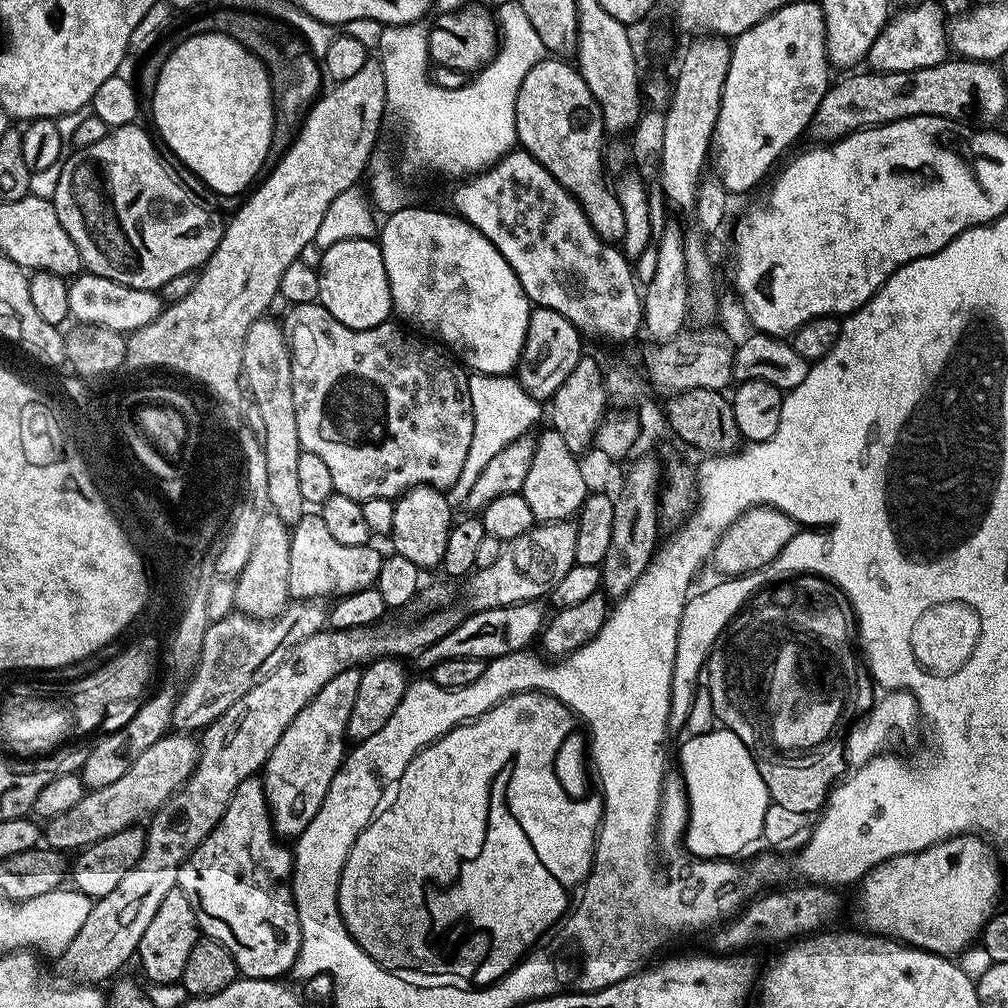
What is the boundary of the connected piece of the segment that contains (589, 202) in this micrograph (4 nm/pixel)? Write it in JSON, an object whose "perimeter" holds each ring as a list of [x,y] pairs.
{"perimeter":[[[545,58],[536,63],[534,70],[530,70],[530,74],[526,74],[526,78],[522,78],[522,86],[518,86],[518,102],[516,103],[516,139],[519,147],[523,151],[529,152],[538,162],[542,162],[542,166],[546,166],[546,170],[550,170],[550,174],[554,174],[554,178],[558,178],[558,182],[562,182],[562,186],[566,186],[566,190],[572,192],[572,195],[579,200],[580,205],[584,207],[584,212],[588,215],[588,220],[594,226],[594,230],[605,242],[620,242],[623,241],[626,234],[626,217],[622,215],[622,206],[618,202],[615,191],[610,187],[610,184],[608,188],[607,182],[604,181],[604,172],[606,173],[606,141],[604,142],[604,136],[606,137],[606,129],[602,110],[598,106],[594,94],[590,94],[590,86],[586,86],[579,67],[573,66],[564,58]]]}

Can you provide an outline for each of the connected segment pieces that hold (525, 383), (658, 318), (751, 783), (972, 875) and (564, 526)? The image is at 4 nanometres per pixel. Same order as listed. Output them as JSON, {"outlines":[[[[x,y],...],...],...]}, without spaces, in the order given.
{"outlines":[[[[533,307],[528,313],[526,342],[518,365],[518,379],[526,394],[541,402],[551,401],[558,386],[566,382],[570,370],[578,366],[582,355],[580,340],[582,341],[582,333],[569,320],[562,318],[558,310]]],[[[668,224],[661,232],[659,229],[658,239],[654,244],[657,250],[657,266],[654,278],[642,292],[644,306],[642,328],[645,333],[649,332],[656,342],[673,340],[679,332],[685,331],[684,319],[689,319],[690,316],[690,285],[686,274],[685,235],[685,229],[680,229],[676,224]]],[[[716,726],[706,733],[689,735],[680,748],[680,770],[684,780],[684,796],[687,800],[688,822],[684,845],[694,857],[711,854],[714,859],[735,859],[760,836],[760,829],[770,809],[766,784],[760,777],[751,747],[734,732]]],[[[965,834],[951,836],[917,852],[889,856],[859,881],[855,889],[856,916],[869,933],[898,940],[901,944],[909,944],[912,948],[921,948],[939,956],[959,957],[959,952],[971,946],[972,939],[975,936],[977,939],[983,933],[986,922],[1001,907],[1000,891],[1004,888],[1004,880],[1000,877],[1000,864],[992,857],[991,851],[993,849],[987,840]]],[[[550,520],[547,522],[536,522],[526,534],[518,534],[518,538],[507,541],[504,544],[502,554],[498,554],[498,559],[491,566],[476,568],[463,581],[464,584],[464,604],[468,607],[469,613],[490,610],[491,608],[501,608],[511,604],[521,604],[523,600],[539,601],[540,596],[547,597],[552,588],[558,582],[558,578],[563,578],[566,570],[570,570],[576,563],[574,558],[574,538],[576,537],[576,526],[572,520]]]]}

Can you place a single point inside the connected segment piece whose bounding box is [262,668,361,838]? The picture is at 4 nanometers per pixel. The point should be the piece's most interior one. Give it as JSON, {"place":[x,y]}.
{"place":[296,776]}

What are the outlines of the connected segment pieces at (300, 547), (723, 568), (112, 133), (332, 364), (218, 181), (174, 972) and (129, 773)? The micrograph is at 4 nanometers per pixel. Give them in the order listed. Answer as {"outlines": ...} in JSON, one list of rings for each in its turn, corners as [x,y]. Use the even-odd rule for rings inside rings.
{"outlines":[[[[305,514],[292,528],[290,542],[290,597],[292,600],[339,598],[375,585],[382,552],[371,543],[346,546],[330,535],[318,514]]],[[[756,505],[748,508],[723,532],[722,538],[715,544],[710,557],[711,567],[714,566],[715,570],[720,572],[719,575],[726,578],[745,576],[761,570],[776,559],[797,531],[796,521],[772,505]]],[[[133,122],[120,127],[113,127],[106,134],[106,138],[101,138],[98,142],[94,142],[94,146],[75,149],[75,151],[71,153],[73,156],[70,157],[71,155],[69,155],[67,159],[63,161],[62,167],[59,169],[59,172],[61,171],[60,177],[56,180],[56,193],[51,193],[50,199],[52,205],[56,208],[58,222],[62,222],[62,230],[66,230],[66,234],[70,234],[74,246],[78,246],[80,263],[91,275],[110,278],[122,286],[130,286],[131,288],[159,290],[163,284],[170,282],[170,278],[178,278],[179,276],[195,273],[207,264],[208,259],[212,257],[214,250],[218,246],[218,242],[222,238],[226,220],[219,211],[216,213],[214,209],[207,208],[204,204],[199,204],[199,202],[172,177],[171,170],[164,165],[164,160],[160,157],[161,149],[158,147],[153,133],[151,131],[148,133],[146,129],[139,128],[138,125],[139,123]]],[[[319,302],[293,304],[282,320],[282,327],[288,338],[288,349],[292,352],[292,389],[294,390],[294,410],[298,418],[300,447],[303,451],[317,454],[318,458],[321,458],[322,462],[329,467],[337,495],[354,498],[360,503],[375,496],[395,501],[403,492],[416,488],[420,484],[447,490],[454,482],[458,482],[458,474],[462,474],[462,466],[466,463],[466,454],[470,450],[470,438],[474,438],[474,414],[470,406],[470,386],[468,385],[469,373],[447,351],[441,350],[435,343],[405,330],[399,323],[396,323],[397,325],[392,323],[385,322],[376,328],[351,328],[338,322],[338,318],[334,318],[334,314],[330,314],[330,310],[326,310]]],[[[207,32],[184,36],[181,41],[180,45],[177,43],[173,47],[170,58],[166,58],[158,86],[150,94],[155,131],[158,136],[160,131],[163,147],[168,147],[210,191],[217,192],[220,198],[239,197],[239,192],[247,193],[257,183],[268,164],[268,151],[272,148],[276,125],[272,78],[265,64],[233,36]]],[[[177,886],[162,898],[162,906],[154,913],[150,926],[146,926],[146,934],[142,934],[142,942],[136,948],[136,956],[140,960],[140,968],[144,976],[152,984],[178,984],[182,978],[182,970],[186,967],[186,958],[190,958],[190,950],[194,950],[194,942],[201,938],[200,927],[196,924],[194,906],[190,906],[190,898],[182,894]]],[[[191,735],[164,736],[138,757],[138,762],[134,762],[134,766],[130,766],[130,770],[126,770],[118,782],[85,791],[82,802],[77,802],[72,809],[66,810],[66,814],[58,814],[47,821],[42,832],[47,847],[83,850],[102,838],[110,838],[110,834],[118,834],[118,830],[143,825],[155,816],[173,794],[184,787],[184,783],[192,777],[199,759],[200,749]]]]}

